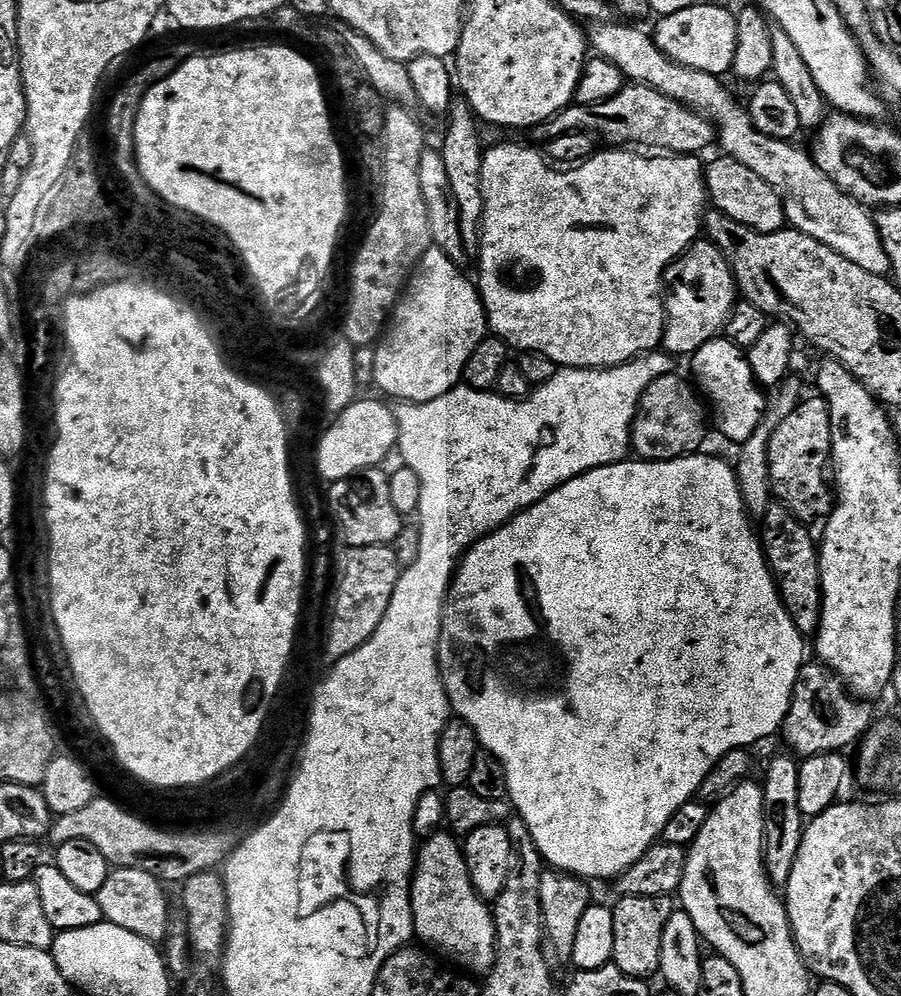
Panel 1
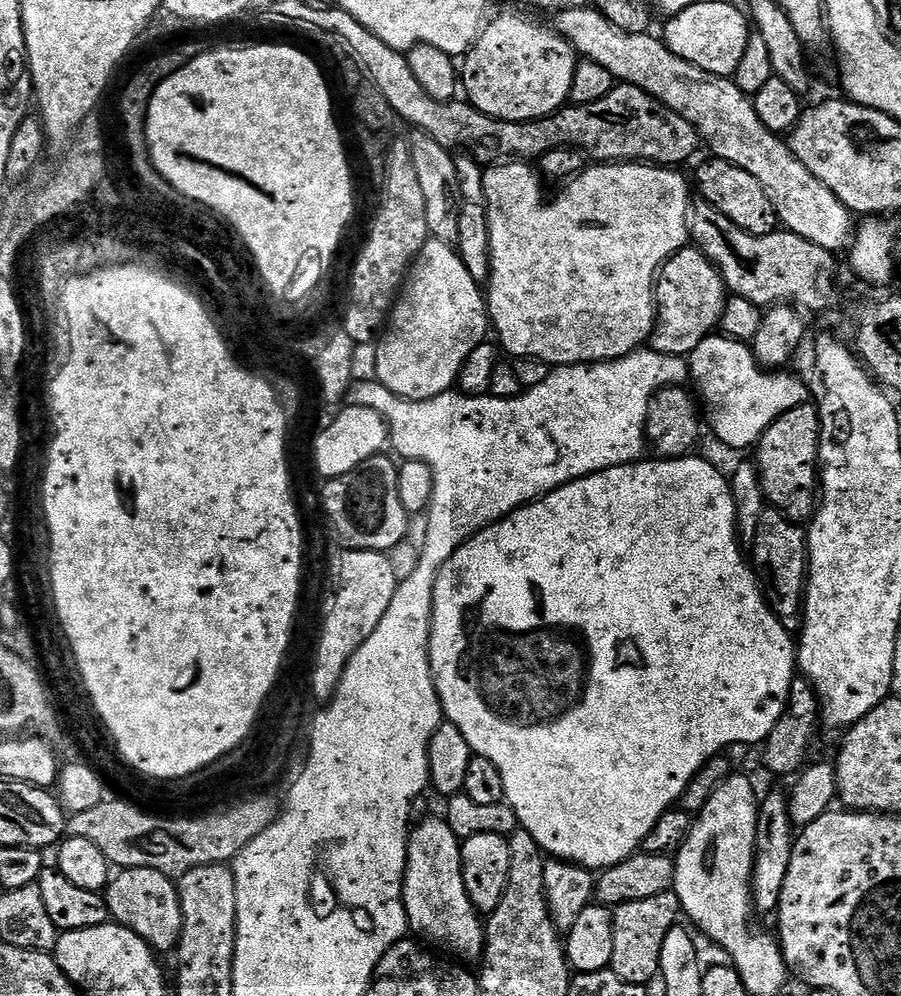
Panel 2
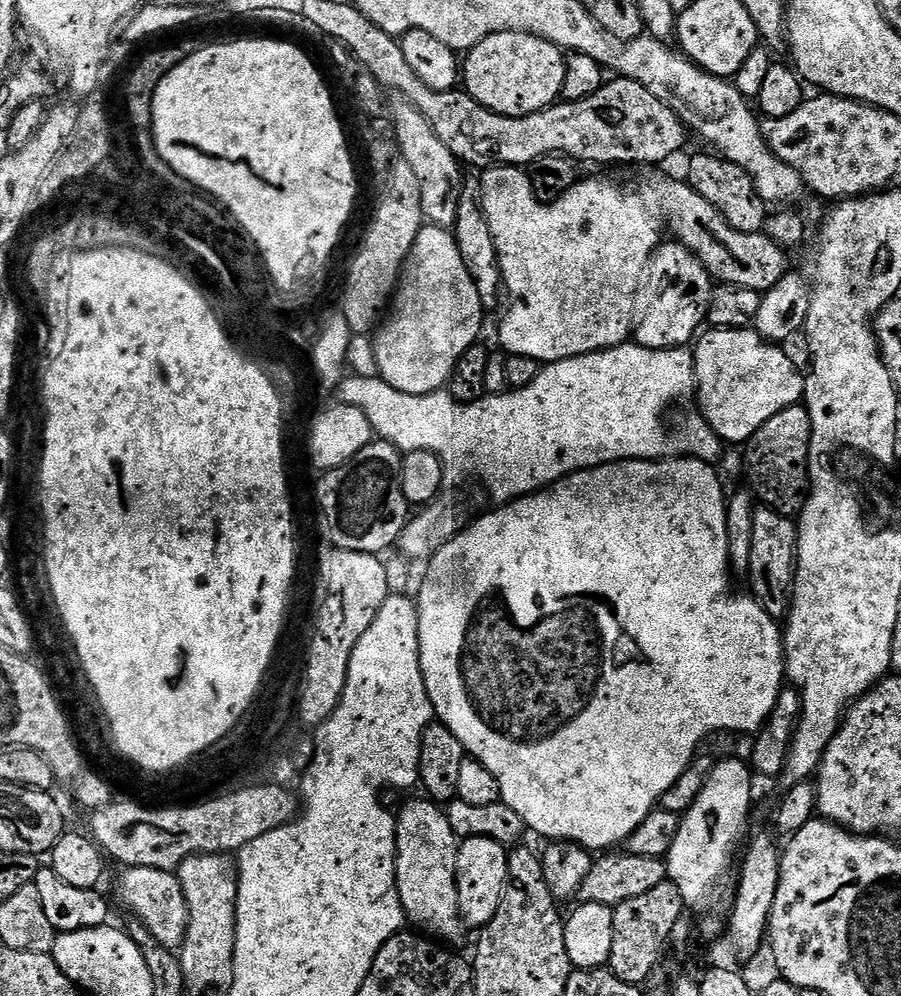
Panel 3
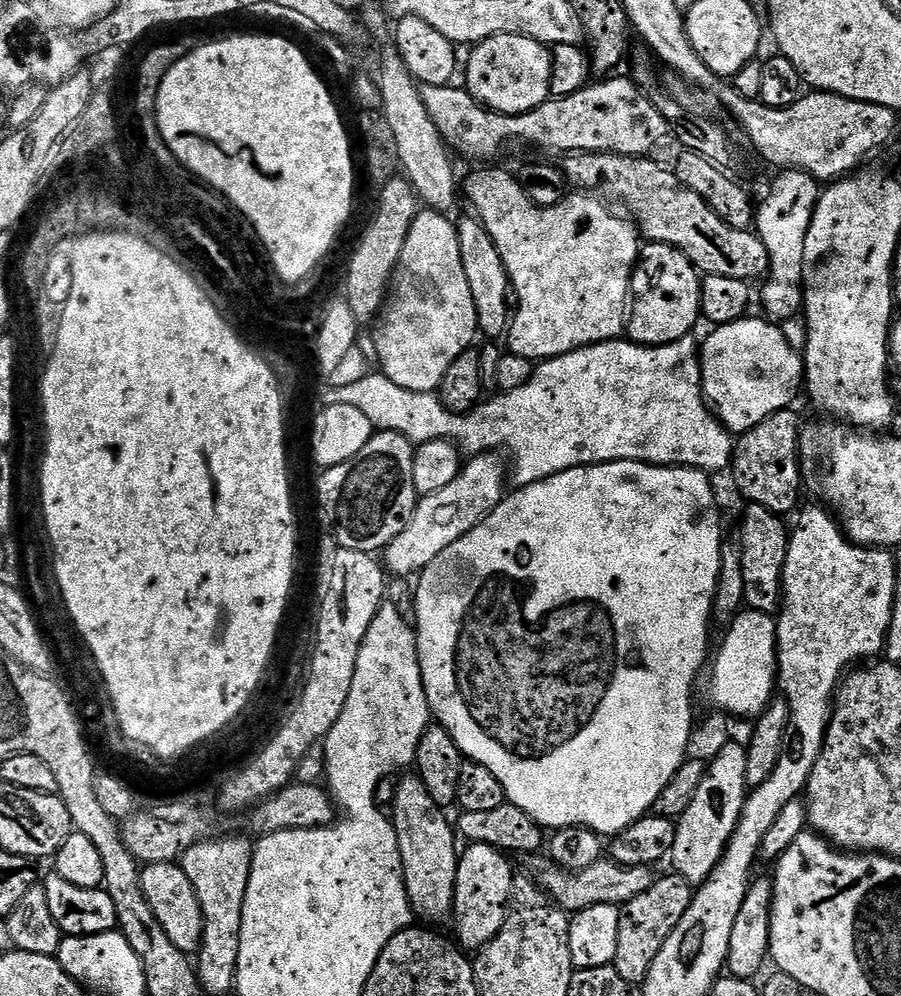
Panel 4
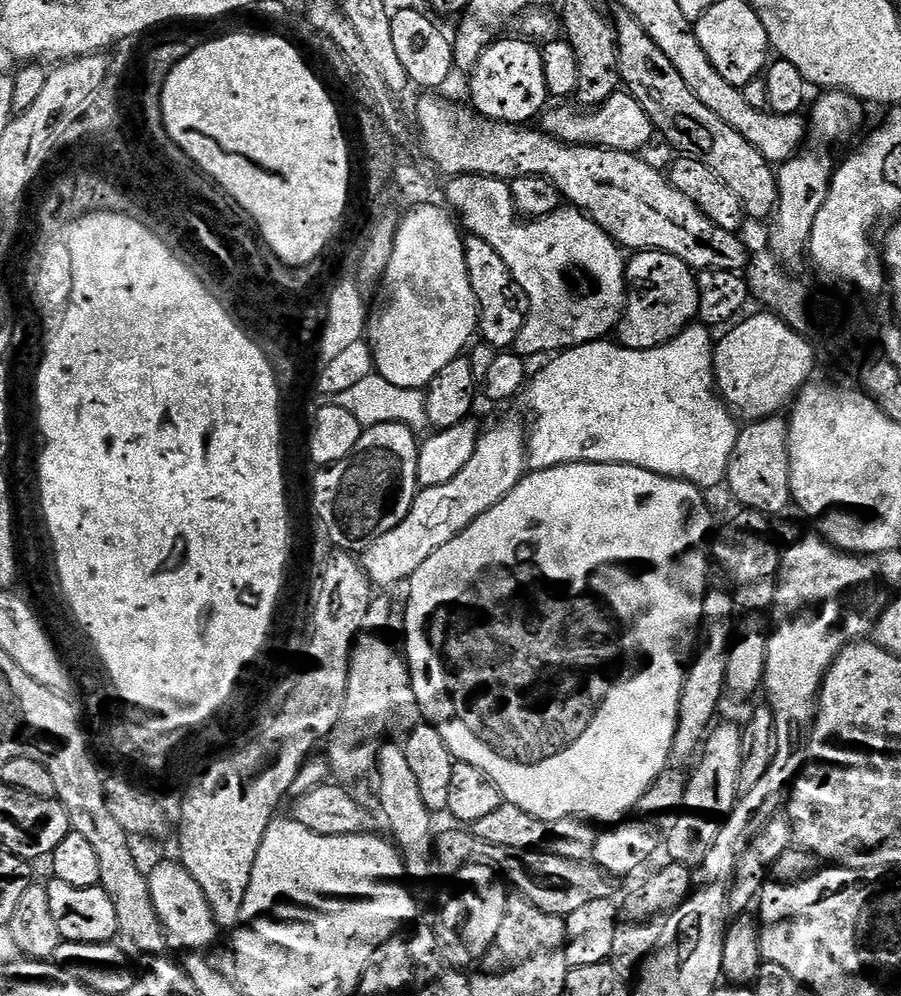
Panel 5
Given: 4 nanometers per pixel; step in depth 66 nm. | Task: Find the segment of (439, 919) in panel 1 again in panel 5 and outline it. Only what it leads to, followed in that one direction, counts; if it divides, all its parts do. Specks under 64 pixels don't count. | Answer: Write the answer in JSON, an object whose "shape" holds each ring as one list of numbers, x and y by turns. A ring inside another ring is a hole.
{"shape":[[384,742,380,745,380,754,376,757,376,766,374,769,375,775,380,775,380,808,383,819,392,827,392,832,395,843,398,845,398,851,404,861,404,870,409,877,413,876,416,880,428,880,432,876,432,871,437,871,438,865,433,858,432,849,434,846,434,831,432,832,432,820,434,820,434,813,432,813,426,806,426,802,422,798,422,793,418,787,413,774,410,762,406,762,406,754,403,747,399,743,388,744,392,742]]}

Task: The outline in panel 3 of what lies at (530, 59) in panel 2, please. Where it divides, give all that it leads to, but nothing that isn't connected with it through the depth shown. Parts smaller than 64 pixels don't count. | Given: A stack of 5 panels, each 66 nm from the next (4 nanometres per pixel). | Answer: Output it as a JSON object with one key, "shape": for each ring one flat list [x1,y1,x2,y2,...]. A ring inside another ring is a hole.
{"shape":[[499,32,488,36,478,46,469,48,462,60,462,84,469,96,482,106,503,116,525,116,549,108,561,99,562,82,566,78,565,53,558,46,537,36,521,32]]}

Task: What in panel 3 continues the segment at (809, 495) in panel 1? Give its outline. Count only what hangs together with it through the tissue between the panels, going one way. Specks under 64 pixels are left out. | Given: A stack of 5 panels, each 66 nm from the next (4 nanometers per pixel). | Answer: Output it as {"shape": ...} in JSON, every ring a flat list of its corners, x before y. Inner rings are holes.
{"shape":[[803,403,792,404,774,414,746,442,748,453,744,456,744,468,748,471,747,487,761,505,773,508,784,516,799,517,808,501,808,454,812,451,812,419]]}

